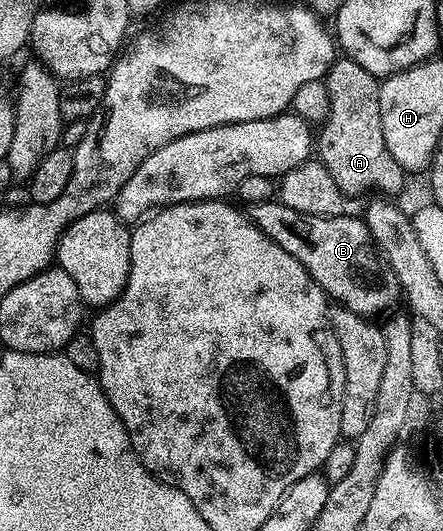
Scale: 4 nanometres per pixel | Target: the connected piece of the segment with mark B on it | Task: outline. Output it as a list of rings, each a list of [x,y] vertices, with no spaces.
[[[277,198],[248,205],[247,215],[260,232],[283,246],[283,250],[287,250],[291,258],[304,266],[309,277],[334,305],[366,318],[377,318],[380,312],[388,313],[394,307],[392,304],[402,299],[395,270],[389,268],[389,263],[377,251],[364,219],[357,217],[356,220],[352,214],[303,214],[299,210],[291,210],[291,206],[282,204]]]

